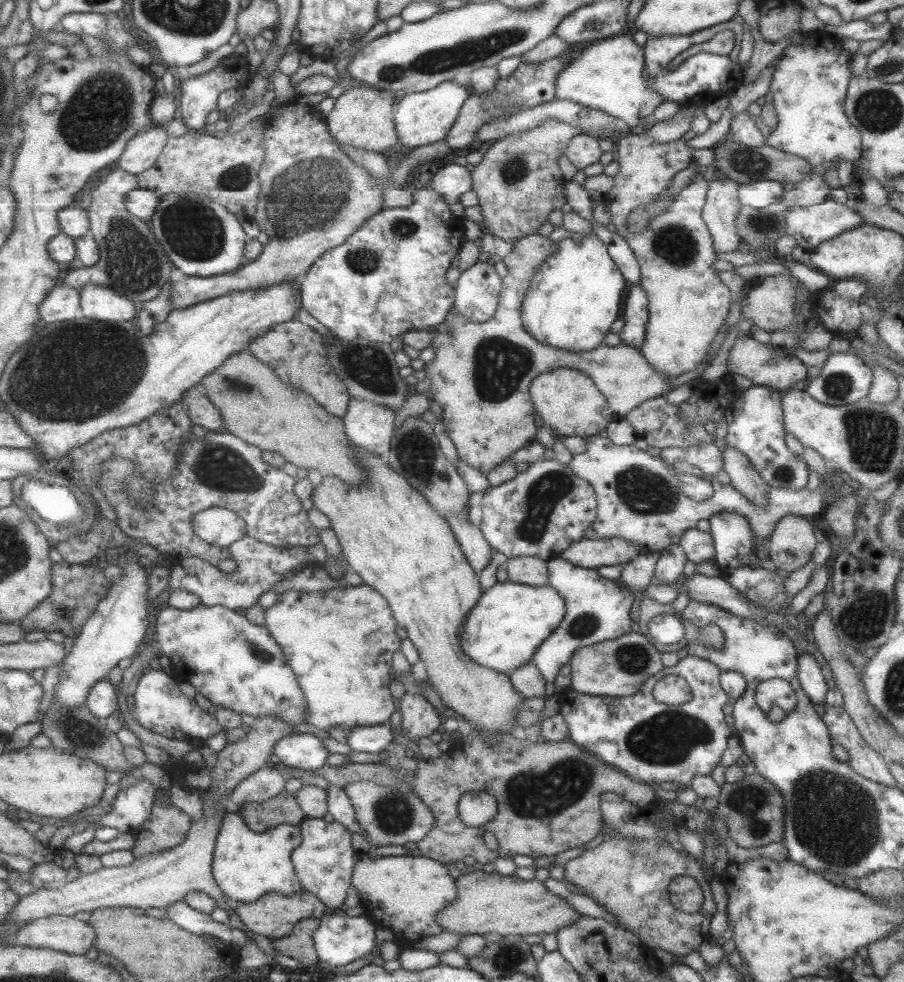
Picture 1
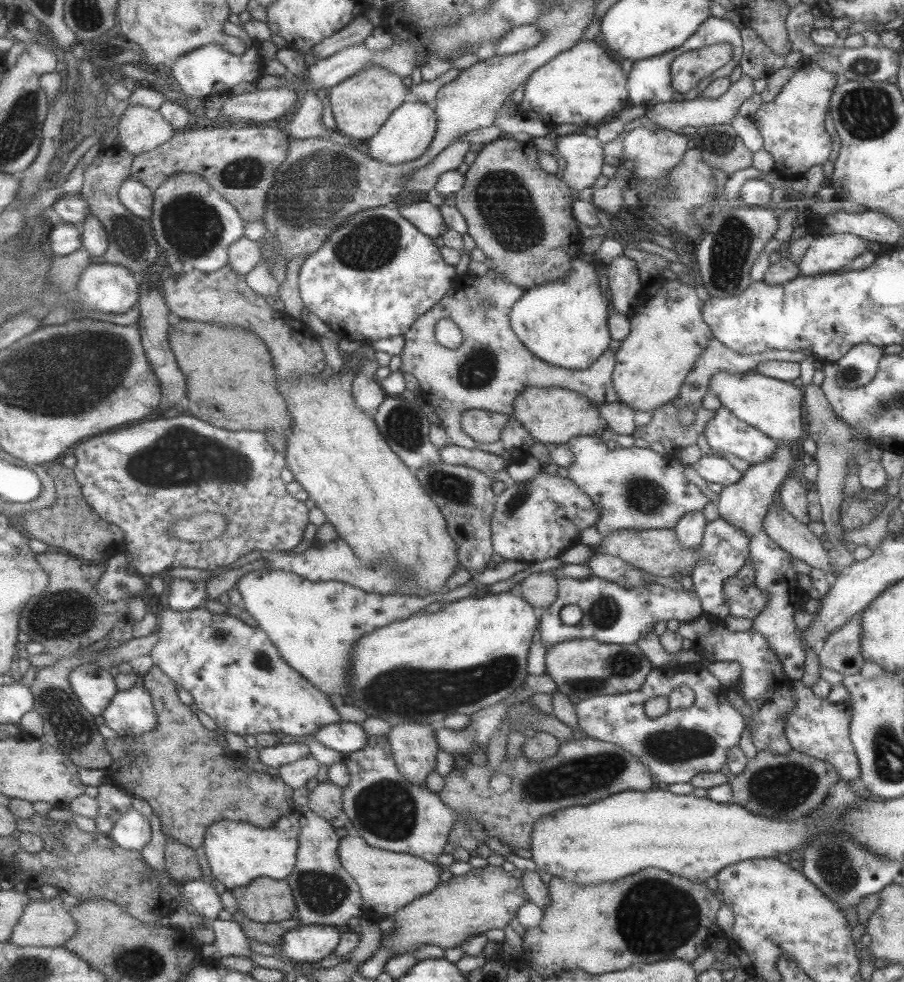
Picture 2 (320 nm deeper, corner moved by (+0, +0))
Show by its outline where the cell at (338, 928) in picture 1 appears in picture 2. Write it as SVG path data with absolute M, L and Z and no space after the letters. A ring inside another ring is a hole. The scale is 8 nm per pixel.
M299 925L284 934L283 957L295 963L321 962L332 955L341 942L341 932L333 925Z

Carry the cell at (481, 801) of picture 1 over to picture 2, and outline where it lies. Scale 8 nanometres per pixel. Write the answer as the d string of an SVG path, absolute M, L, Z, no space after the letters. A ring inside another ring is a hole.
M385 735L369 736L368 746L346 756L352 779L344 788L344 815L354 823L354 832L383 850L410 854L438 865L437 856L448 842L452 824L460 819L445 806L437 793L415 786L396 769L391 744Z

